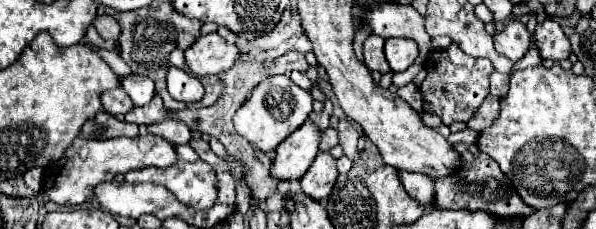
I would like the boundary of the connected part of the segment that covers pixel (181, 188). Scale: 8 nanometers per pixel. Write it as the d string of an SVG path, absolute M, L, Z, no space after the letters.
M175 162L171 168L141 168L125 174L129 184L153 182L169 188L175 198L195 210L209 210L217 200L217 178L213 168L199 162Z

